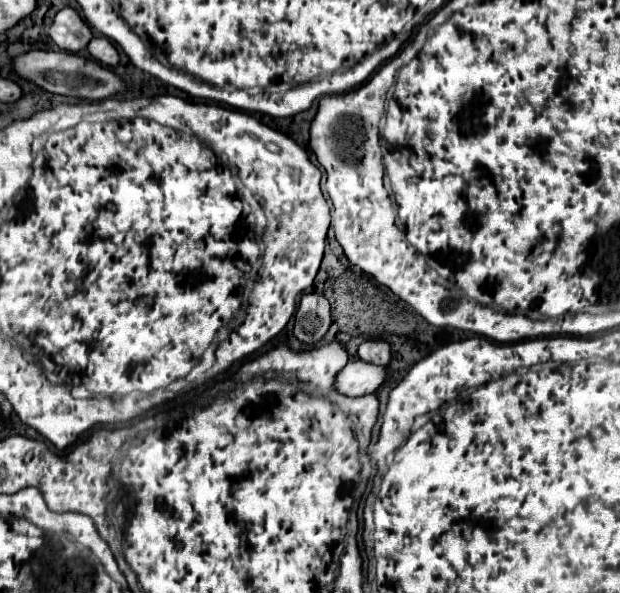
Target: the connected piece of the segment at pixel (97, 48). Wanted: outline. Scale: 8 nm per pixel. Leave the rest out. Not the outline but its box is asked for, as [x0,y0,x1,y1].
[87,36,119,68]

